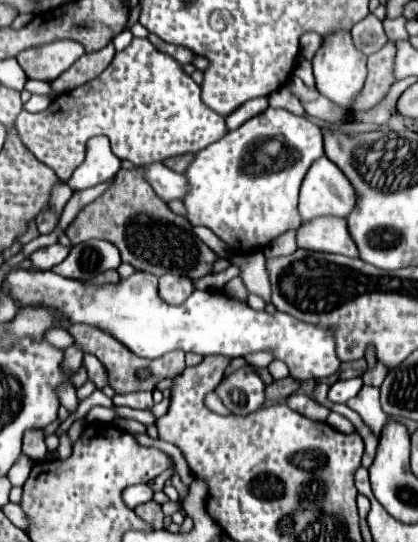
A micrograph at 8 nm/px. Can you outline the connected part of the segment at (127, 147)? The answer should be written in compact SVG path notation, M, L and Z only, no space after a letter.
M136 37L124 51L116 53L114 61L96 79L58 95L42 113L22 111L16 119L16 129L22 143L38 161L48 165L60 181L68 181L76 167L84 161L86 141L94 135L106 135L118 159L128 159L134 165L150 165L174 155L184 155L190 151L196 153L228 133L224 117L202 103L200 87L192 81L192 77L186 75L170 55L160 53L148 39Z

